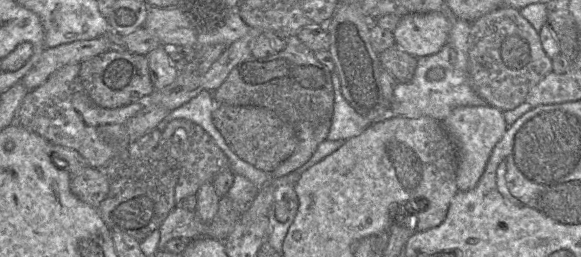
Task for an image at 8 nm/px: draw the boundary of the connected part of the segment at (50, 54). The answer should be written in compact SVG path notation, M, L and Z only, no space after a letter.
M104 36L80 40L45 48L38 62L22 78L21 82L30 91L42 85L55 71L69 64L83 61L108 51Z

